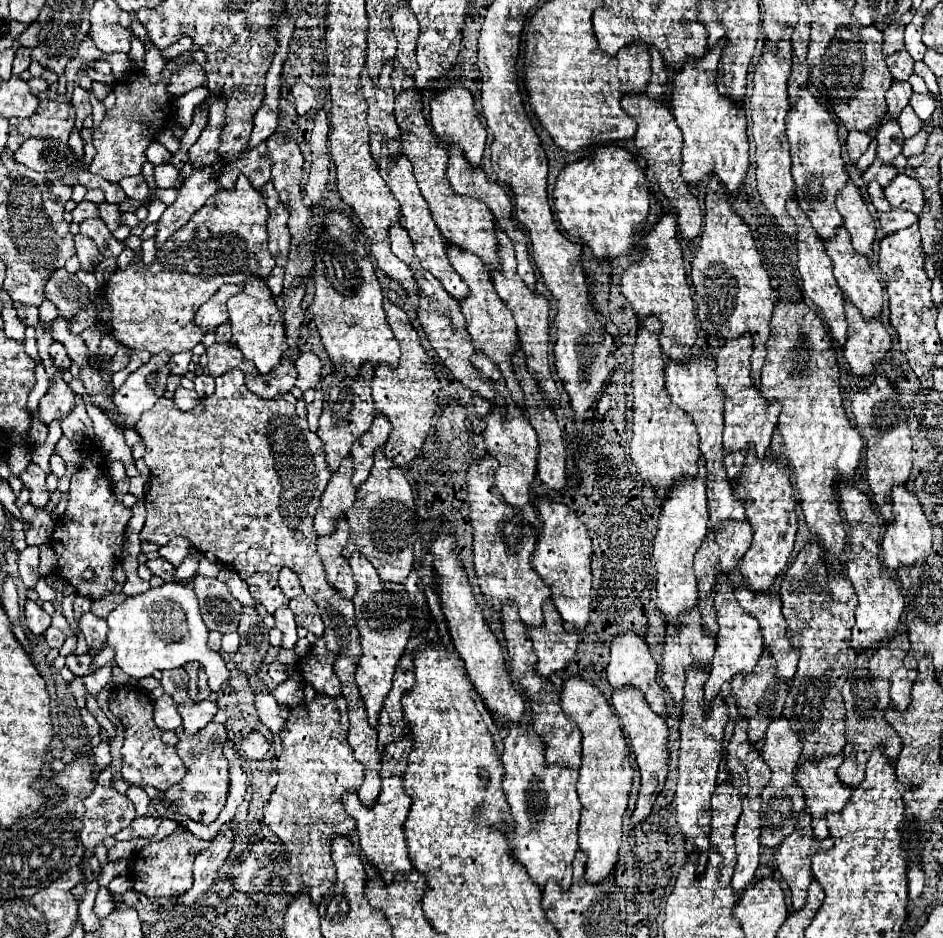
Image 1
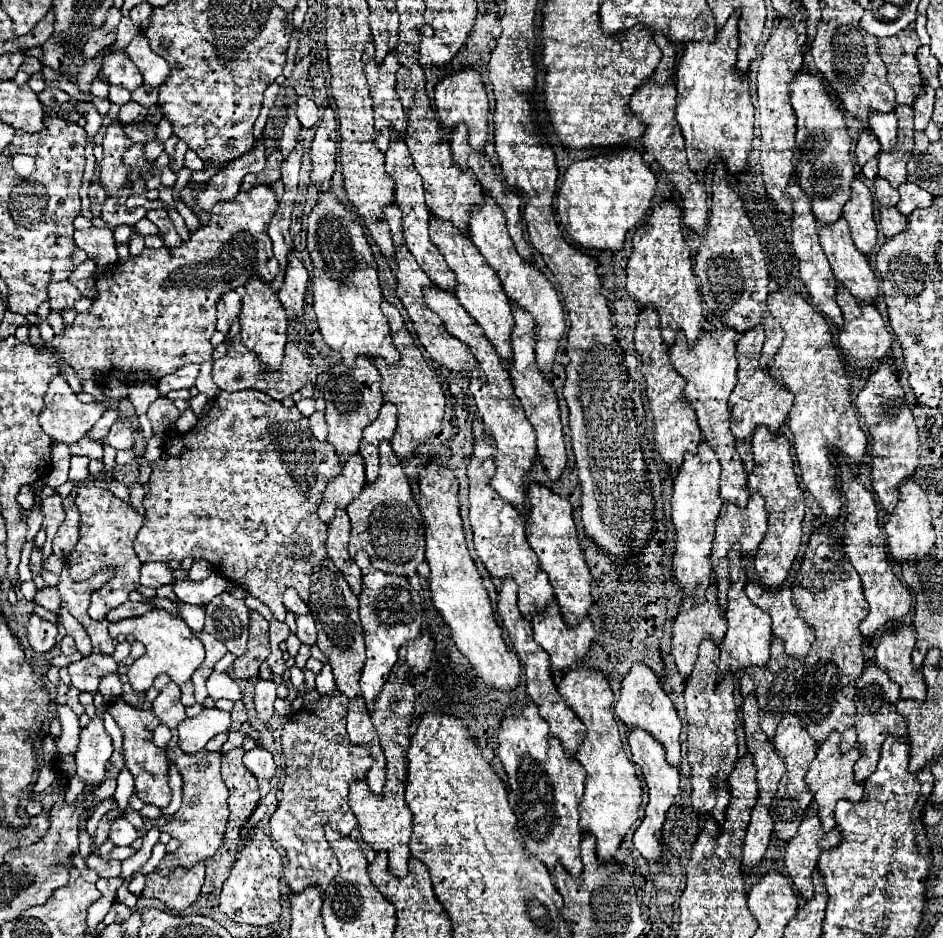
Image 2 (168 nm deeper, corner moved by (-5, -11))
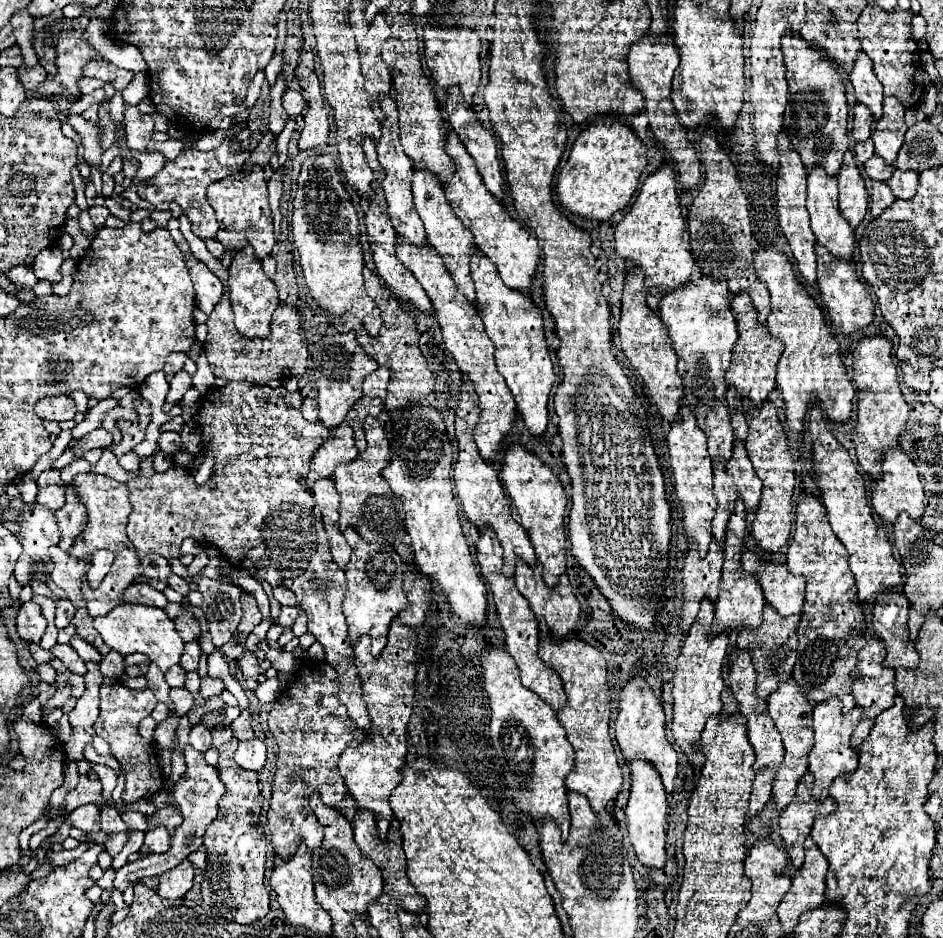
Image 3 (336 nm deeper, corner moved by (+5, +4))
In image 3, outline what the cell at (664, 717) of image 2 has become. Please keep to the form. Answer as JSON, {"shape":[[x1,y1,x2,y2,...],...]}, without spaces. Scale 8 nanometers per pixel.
{"shape":[[633,678,621,692,619,716,615,722,615,738,627,764,631,764,633,760,649,760,657,768,661,782,665,786,665,792,669,796,673,792,673,780,677,776,677,754,665,738,663,706,643,678]]}

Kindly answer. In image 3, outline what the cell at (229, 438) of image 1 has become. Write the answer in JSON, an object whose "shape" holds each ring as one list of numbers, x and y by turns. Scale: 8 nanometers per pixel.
{"shape":[[229,382,225,388,211,390,203,400,199,408,199,432,203,448,209,448,215,456,211,478,205,486,197,488,193,476,185,468,171,466,163,474,129,480,129,498,133,506,127,524,129,540,133,542,139,556,155,552,171,560,179,556,179,548,185,538,195,538,197,542,219,548,221,558,225,558,235,568,245,570,257,582,267,580,273,588,285,586,293,590,299,606,309,616,309,632,315,634,317,642,321,642,325,648,325,662,331,664,339,674,339,700,347,706,349,718,367,732,371,728,371,720,367,716,365,702,361,700,361,678,355,666,355,654,353,646,349,644,347,622,341,610,347,582,343,570,331,558,321,510,317,508,305,484,311,458,315,450,329,438,329,428,325,428,321,422,311,424,301,416,299,392,291,394,283,386,269,388,253,386,249,382]]}

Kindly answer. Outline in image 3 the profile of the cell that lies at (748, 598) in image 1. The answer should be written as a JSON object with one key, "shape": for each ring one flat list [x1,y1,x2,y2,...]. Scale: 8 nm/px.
{"shape":[[743,550,743,568,747,574,755,574,763,588,765,600,781,614,801,614,805,602,805,578,793,576,787,564,773,562,765,554]]}

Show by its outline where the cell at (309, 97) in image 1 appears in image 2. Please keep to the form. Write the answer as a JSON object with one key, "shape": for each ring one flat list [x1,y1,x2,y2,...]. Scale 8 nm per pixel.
{"shape":[[309,97,297,99,297,119,303,127,313,127,319,121,319,107]]}

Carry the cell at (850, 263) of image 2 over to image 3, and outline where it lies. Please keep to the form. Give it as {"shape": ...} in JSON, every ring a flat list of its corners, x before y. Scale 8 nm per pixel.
{"shape":[[815,166,809,172,807,182,809,182,809,192,811,192,807,196,807,210,809,210,809,216,811,216,811,230,813,230,815,238,817,238,817,242,823,244,831,254,851,260,855,236,853,236,853,228,845,222,845,218,841,216,839,206,837,206,837,178,827,176,825,168]]}

